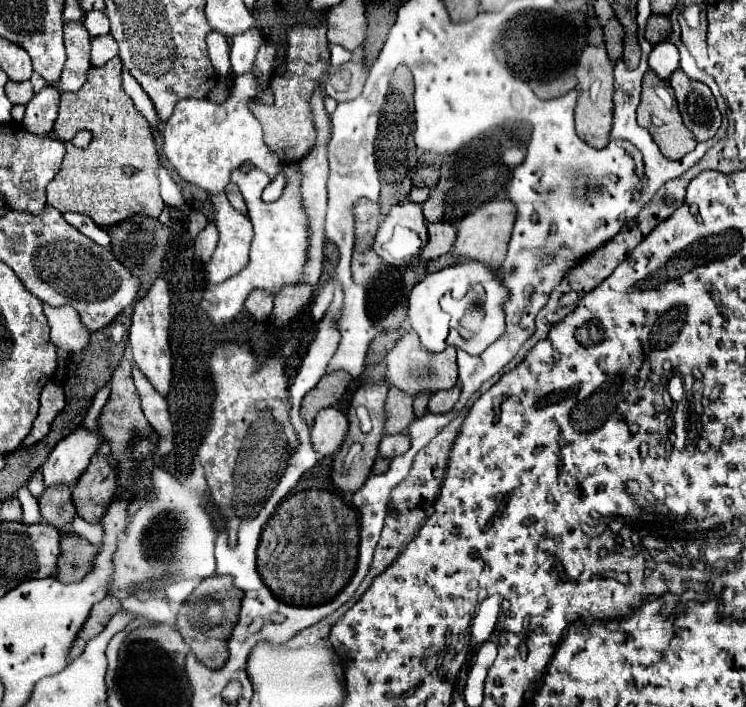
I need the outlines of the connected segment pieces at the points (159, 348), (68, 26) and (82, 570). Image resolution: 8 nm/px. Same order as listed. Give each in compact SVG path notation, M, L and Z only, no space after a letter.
M159 295L159 299L141 299L135 305L135 313L131 319L131 329L129 329L129 341L127 345L133 351L133 361L141 369L141 373L149 379L149 383L155 387L159 395L167 395L171 389L171 351L169 351L169 313L171 299L169 295Z
M65 21L63 35L65 35L67 63L59 83L59 91L79 91L83 87L83 81L87 79L87 71L91 69L89 63L91 35L87 33L83 21Z
M63 533L61 537L63 541L57 565L57 579L63 583L77 583L93 569L93 561L99 549L71 533Z

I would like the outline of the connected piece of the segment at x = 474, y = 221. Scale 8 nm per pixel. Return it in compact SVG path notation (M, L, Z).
M495 199L495 201L479 207L477 211L469 213L459 223L459 227L457 227L459 233L457 233L457 241L453 245L453 253L467 257L467 259L483 261L485 265L491 265L493 269L501 269L501 263L505 259L505 253L507 253L509 237L513 231L515 217L517 217L517 209L509 199Z

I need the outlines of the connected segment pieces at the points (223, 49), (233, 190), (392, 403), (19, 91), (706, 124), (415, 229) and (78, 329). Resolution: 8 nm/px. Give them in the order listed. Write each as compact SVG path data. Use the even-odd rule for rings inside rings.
M211 31L209 37L207 37L207 45L209 45L209 59L215 67L215 71L219 73L221 79L225 79L225 75L231 71L227 37L223 37L219 32Z
M229 183L229 185L227 185L227 197L229 197L231 205L247 217L247 205L245 205L245 199L243 199L243 195L241 195L241 191L237 189L235 183Z
M397 387L389 389L387 395L387 423L385 423L385 433L395 435L395 433L403 433L411 421L415 419L413 413L413 397L399 391Z
M9 81L7 83L7 97L11 103L29 103L29 99L33 97L33 87L31 83L17 83L17 81Z
M681 69L671 75L669 83L675 91L683 123L693 133L695 141L711 139L721 125L721 113L717 109L711 89L703 83L689 79Z
M403 201L401 205L391 207L387 217L379 225L373 249L385 263L403 267L421 253L421 247L425 243L427 227L421 205Z
M43 307L45 317L51 327L51 341L59 349L65 349L69 353L77 353L79 349L87 347L89 331L83 329L83 323L79 321L79 315L71 307Z

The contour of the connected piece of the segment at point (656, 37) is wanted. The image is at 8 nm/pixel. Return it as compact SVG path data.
M651 15L649 23L647 23L647 31L645 31L647 41L651 45L657 45L657 43L669 39L669 35L671 35L669 17L665 17L665 15Z

